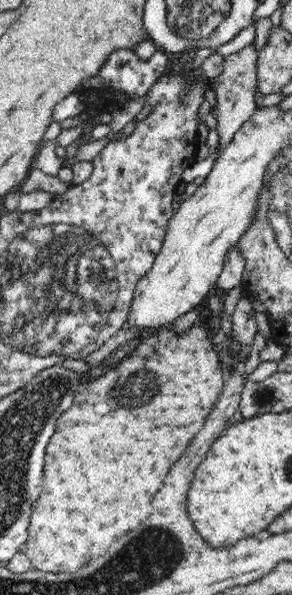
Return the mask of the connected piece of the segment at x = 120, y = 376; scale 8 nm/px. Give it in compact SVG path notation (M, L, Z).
M198 321L182 336L178 336L171 325L155 329L130 356L123 358L115 368L104 371L103 375L92 381L88 380L87 385L75 395L71 407L59 415L55 433L51 436L45 451L43 489L34 504L33 513L31 513L30 531L26 541L28 548L25 553L29 557L33 569L49 573L73 573L73 571L85 567L85 563L89 563L93 557L103 555L111 547L113 541L117 541L121 535L133 531L141 521L147 519L147 515L151 512L151 501L161 491L163 479L167 477L171 465L183 455L183 451L189 447L191 439L203 429L207 415L211 413L213 405L217 403L219 395L223 391L225 376L225 369L219 363L214 344L209 341L209 331Z

